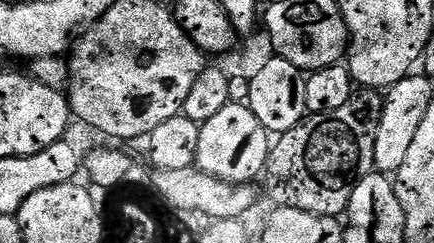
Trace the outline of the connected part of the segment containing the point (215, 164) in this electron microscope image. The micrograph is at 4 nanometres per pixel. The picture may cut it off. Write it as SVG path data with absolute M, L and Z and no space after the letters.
M231 103L223 107L215 119L207 119L201 125L196 168L233 185L248 185L264 174L269 164L270 148L271 134L265 130L263 123L259 123L259 119L255 119L248 104Z

